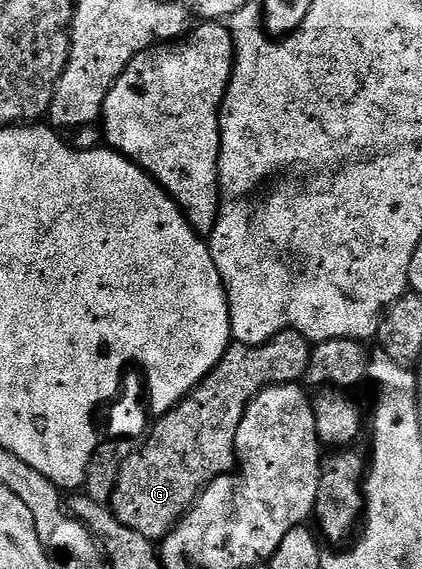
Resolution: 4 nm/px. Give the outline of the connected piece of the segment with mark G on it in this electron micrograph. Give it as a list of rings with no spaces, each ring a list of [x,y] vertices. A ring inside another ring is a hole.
[[[295,330],[281,332],[260,346],[233,344],[228,348],[225,356],[221,356],[217,368],[213,368],[213,372],[209,372],[202,384],[191,391],[182,402],[162,415],[156,421],[159,422],[156,426],[155,423],[152,425],[142,445],[125,460],[109,503],[117,520],[125,528],[133,528],[133,532],[140,533],[152,542],[166,538],[175,523],[195,505],[199,495],[211,481],[236,469],[237,428],[241,428],[241,420],[245,420],[245,412],[251,401],[273,384],[302,383],[311,367],[312,349],[312,343]]]

